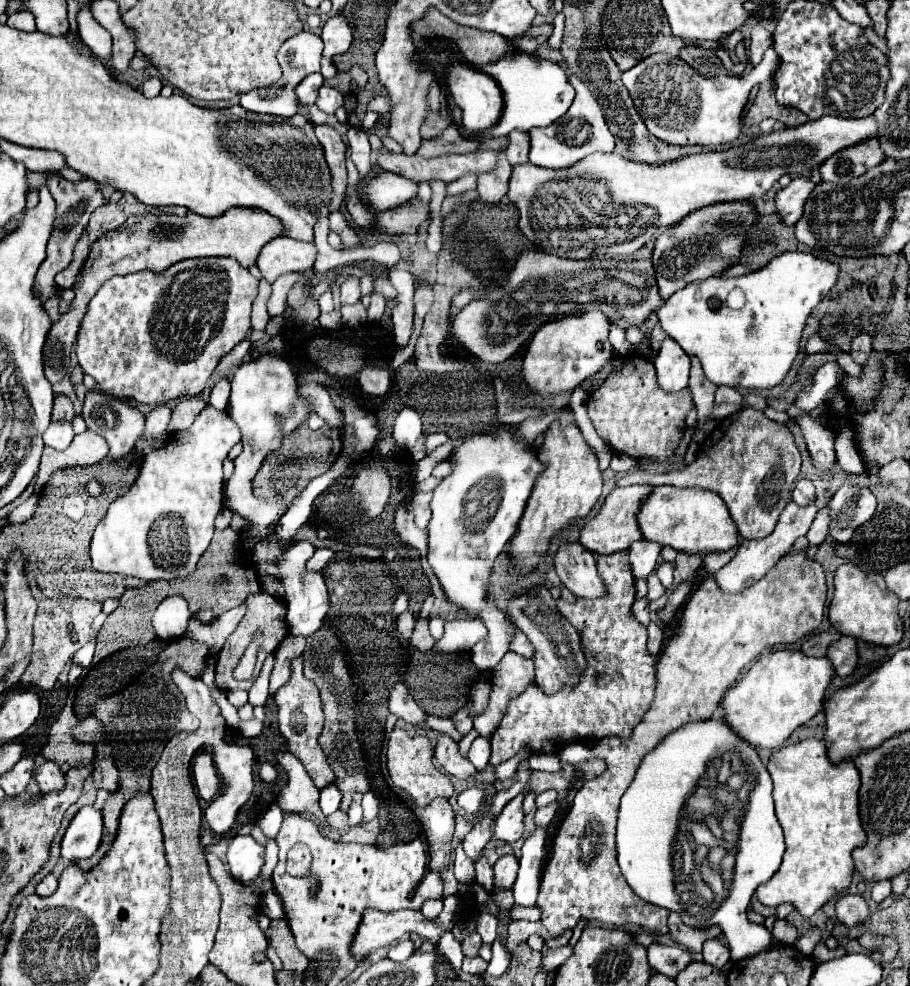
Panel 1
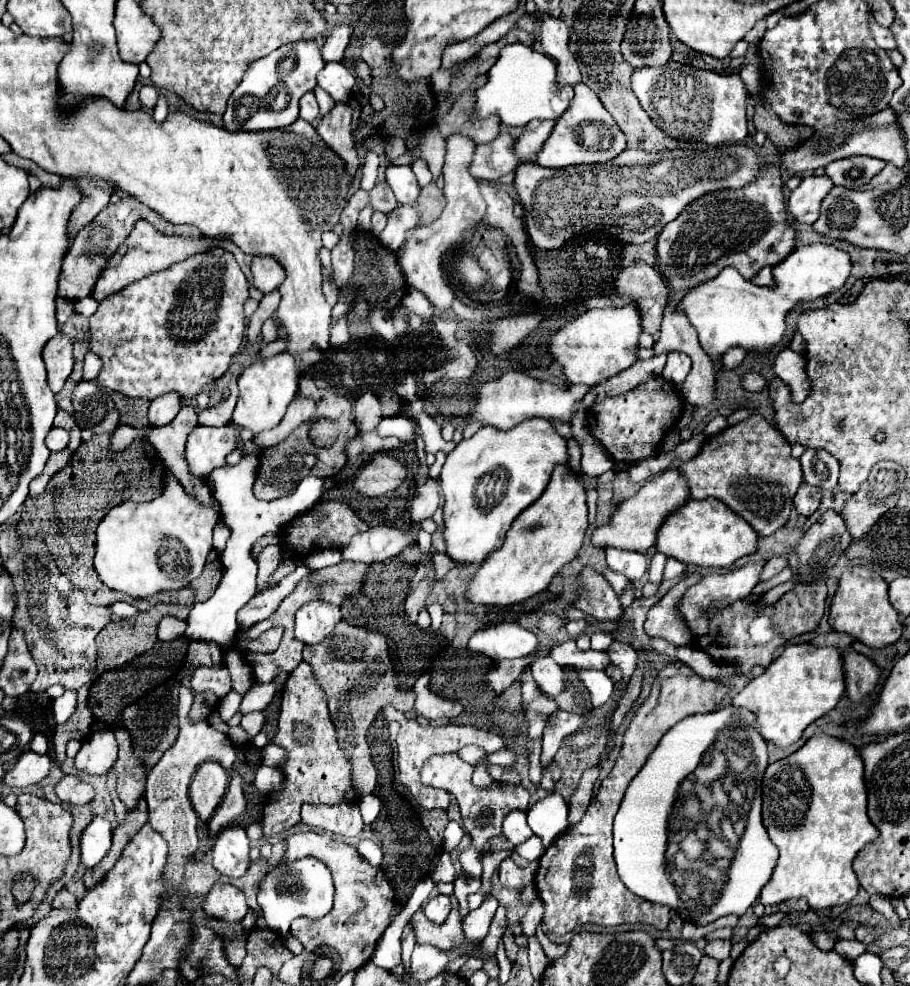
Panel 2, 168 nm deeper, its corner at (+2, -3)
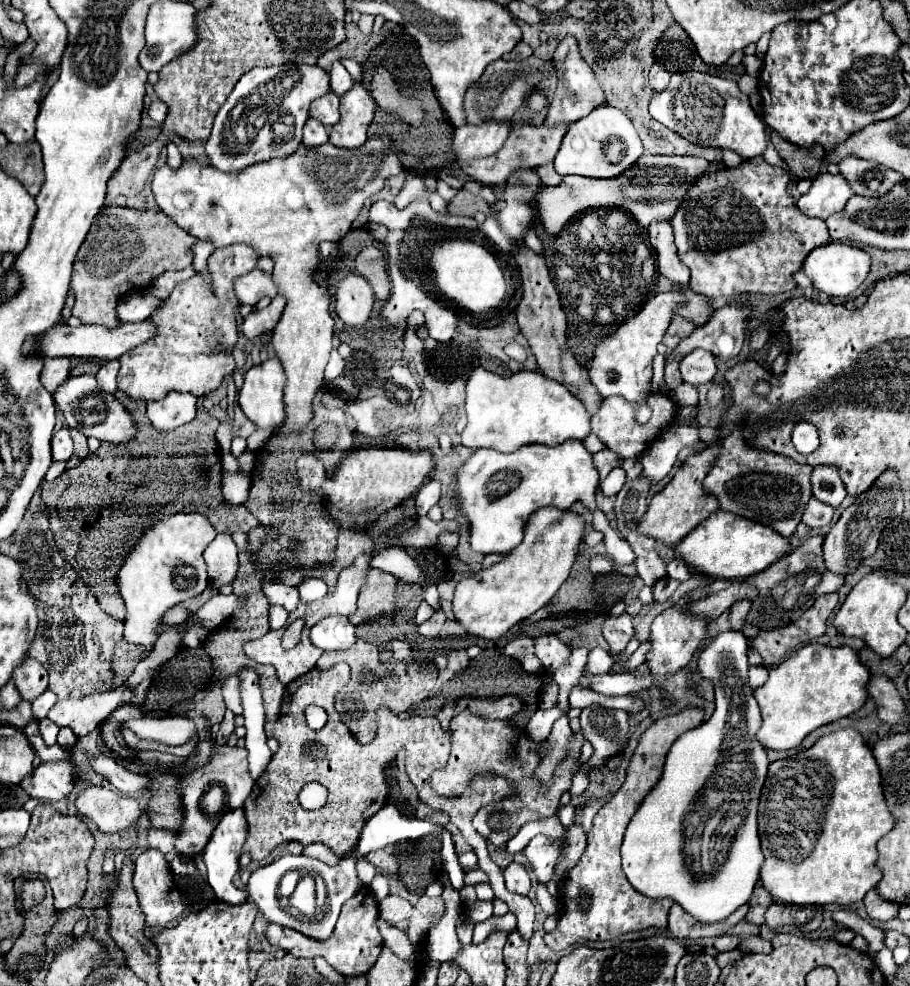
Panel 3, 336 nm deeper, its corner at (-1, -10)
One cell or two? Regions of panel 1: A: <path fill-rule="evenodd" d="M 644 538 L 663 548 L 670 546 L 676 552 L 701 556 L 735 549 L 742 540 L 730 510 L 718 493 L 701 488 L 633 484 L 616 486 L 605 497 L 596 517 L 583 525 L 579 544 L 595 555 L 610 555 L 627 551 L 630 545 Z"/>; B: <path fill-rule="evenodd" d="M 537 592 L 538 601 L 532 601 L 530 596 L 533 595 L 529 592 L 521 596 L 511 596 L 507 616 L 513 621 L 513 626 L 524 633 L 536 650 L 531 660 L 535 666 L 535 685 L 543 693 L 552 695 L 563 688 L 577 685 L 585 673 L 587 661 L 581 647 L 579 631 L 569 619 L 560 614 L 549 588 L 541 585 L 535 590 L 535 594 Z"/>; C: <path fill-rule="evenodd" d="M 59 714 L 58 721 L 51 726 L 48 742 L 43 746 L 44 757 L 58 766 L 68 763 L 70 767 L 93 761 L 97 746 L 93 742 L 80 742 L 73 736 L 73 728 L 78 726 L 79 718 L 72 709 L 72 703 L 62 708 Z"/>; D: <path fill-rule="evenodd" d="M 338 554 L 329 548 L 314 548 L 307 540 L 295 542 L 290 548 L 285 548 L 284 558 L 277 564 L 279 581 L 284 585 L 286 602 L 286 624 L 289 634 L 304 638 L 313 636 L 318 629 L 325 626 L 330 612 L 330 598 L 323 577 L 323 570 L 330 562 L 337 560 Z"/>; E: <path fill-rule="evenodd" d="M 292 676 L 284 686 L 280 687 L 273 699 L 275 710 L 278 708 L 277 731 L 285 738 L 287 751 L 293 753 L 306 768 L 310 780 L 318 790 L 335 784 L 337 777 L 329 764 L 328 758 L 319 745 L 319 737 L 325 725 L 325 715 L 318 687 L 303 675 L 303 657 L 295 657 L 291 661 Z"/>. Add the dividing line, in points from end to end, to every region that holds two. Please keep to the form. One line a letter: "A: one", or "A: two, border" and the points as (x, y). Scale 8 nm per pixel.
A: two, border (655, 487), (641, 503), (636, 516), (639, 529), (645, 537)
B: one
C: one
D: two, border (316, 548), (306, 562), (306, 566), (311, 570), (317, 570), (321, 573)
E: one

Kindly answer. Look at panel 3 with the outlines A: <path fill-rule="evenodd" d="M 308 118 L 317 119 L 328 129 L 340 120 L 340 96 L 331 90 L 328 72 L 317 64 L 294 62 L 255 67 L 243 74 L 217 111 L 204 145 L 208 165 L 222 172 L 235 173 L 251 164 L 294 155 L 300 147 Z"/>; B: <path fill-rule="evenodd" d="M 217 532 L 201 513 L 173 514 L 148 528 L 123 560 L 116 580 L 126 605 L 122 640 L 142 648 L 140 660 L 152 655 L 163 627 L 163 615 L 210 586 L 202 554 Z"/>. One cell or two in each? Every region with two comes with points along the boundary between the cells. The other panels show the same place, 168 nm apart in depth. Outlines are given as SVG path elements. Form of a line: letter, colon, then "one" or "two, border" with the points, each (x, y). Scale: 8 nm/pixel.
A: two, border (330, 90), (317, 97), (310, 104), (308, 107), (310, 117)
B: one

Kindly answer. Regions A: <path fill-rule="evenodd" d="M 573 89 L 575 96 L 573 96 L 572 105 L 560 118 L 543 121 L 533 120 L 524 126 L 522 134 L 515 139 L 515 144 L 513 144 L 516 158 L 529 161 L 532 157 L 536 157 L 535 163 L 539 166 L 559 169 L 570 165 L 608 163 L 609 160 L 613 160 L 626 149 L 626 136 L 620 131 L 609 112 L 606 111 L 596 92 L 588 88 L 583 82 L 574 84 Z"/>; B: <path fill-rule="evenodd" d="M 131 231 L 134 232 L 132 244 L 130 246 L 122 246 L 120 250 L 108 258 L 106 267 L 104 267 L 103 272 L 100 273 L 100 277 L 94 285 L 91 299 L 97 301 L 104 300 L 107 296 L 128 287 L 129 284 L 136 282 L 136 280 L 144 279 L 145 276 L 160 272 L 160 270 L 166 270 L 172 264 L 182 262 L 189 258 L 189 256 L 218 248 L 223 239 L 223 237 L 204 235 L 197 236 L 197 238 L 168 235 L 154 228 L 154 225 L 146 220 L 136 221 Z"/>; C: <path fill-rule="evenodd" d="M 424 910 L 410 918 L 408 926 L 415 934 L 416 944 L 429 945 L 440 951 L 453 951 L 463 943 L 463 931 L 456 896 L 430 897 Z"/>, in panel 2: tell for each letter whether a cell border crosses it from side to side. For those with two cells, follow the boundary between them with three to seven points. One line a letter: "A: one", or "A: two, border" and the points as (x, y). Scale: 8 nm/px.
A: two, border (557, 119), (536, 153), (536, 157)
B: one
C: two, border (450, 897), (449, 911), (441, 923), (431, 921), (423, 913), (423, 910)

